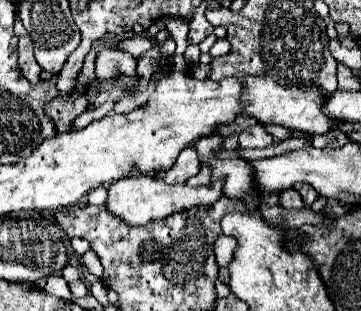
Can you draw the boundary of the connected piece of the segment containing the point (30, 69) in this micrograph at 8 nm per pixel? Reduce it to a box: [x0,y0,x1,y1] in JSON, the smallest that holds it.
[19,34,41,84]

